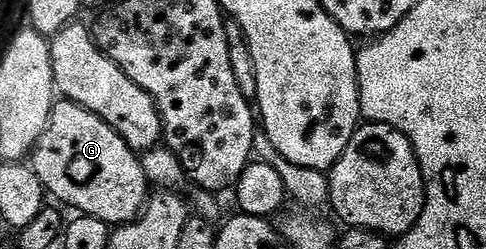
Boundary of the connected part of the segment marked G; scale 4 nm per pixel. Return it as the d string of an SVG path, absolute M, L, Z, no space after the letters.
M55 101L50 123L32 151L32 165L51 199L59 198L60 201L75 206L79 215L105 222L111 228L133 222L142 213L148 201L148 183L141 157L112 127L104 124L100 116L88 112L88 108L80 108L80 104L75 102Z

